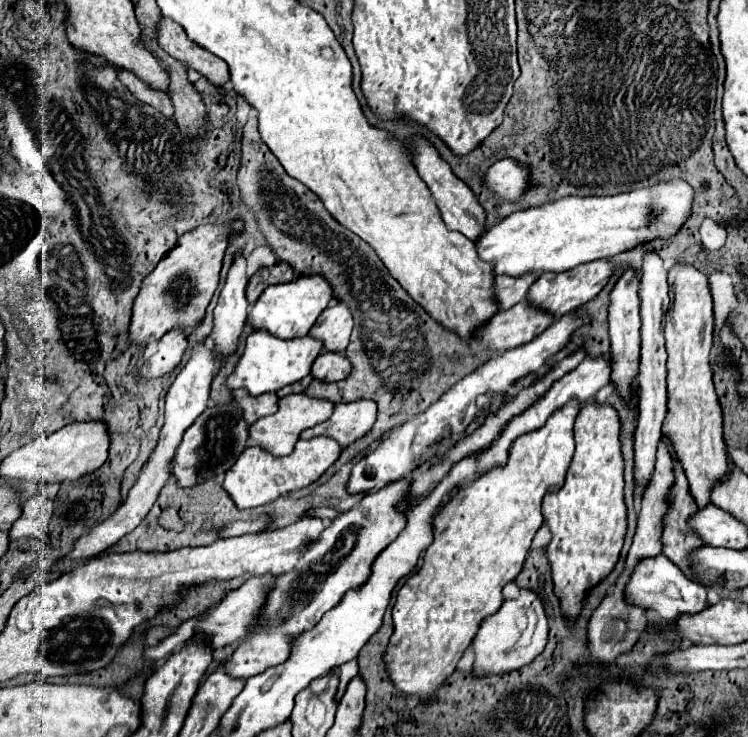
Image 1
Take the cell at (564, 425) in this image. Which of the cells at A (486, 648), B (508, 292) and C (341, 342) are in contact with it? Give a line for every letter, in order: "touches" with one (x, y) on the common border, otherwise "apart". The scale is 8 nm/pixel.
A: touches (483, 621)
B: apart
C: apart

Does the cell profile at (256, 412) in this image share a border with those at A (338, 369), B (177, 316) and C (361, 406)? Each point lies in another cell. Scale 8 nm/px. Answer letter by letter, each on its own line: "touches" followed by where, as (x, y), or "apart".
A: apart
B: apart
C: apart

